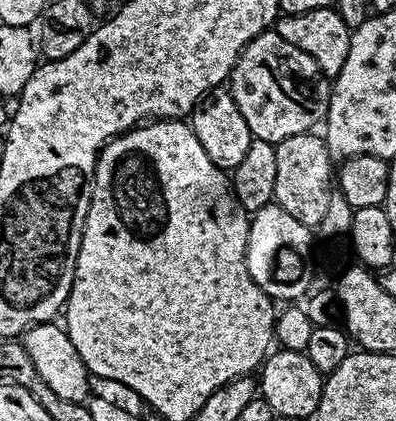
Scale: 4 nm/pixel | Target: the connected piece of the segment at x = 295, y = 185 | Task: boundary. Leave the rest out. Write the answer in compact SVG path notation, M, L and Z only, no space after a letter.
M312 131L301 135L289 135L275 145L277 155L277 183L274 204L279 205L297 223L308 227L322 226L325 211L329 211L329 199L333 192L333 158L327 150L326 140Z

